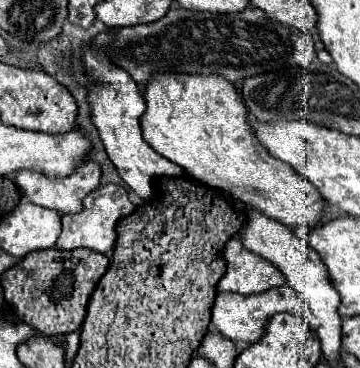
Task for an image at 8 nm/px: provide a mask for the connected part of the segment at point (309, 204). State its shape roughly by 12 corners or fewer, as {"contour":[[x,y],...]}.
{"contour":[[154,74],[144,140],[292,228],[320,192],[254,138],[222,76]]}

